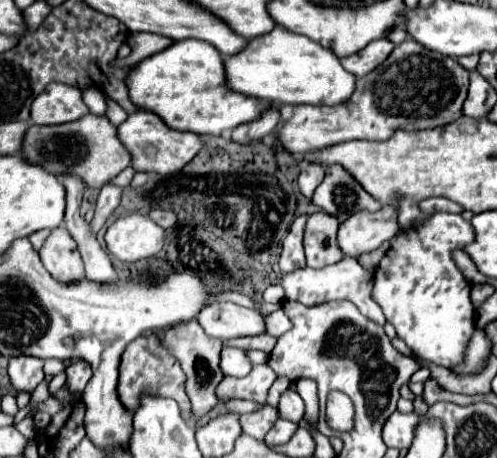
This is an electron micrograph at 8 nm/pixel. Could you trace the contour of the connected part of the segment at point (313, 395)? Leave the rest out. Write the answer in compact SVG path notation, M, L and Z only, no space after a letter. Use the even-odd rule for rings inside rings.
M298 379L290 383L290 389L294 389L306 403L306 419L316 425L318 419L318 387L312 379Z

